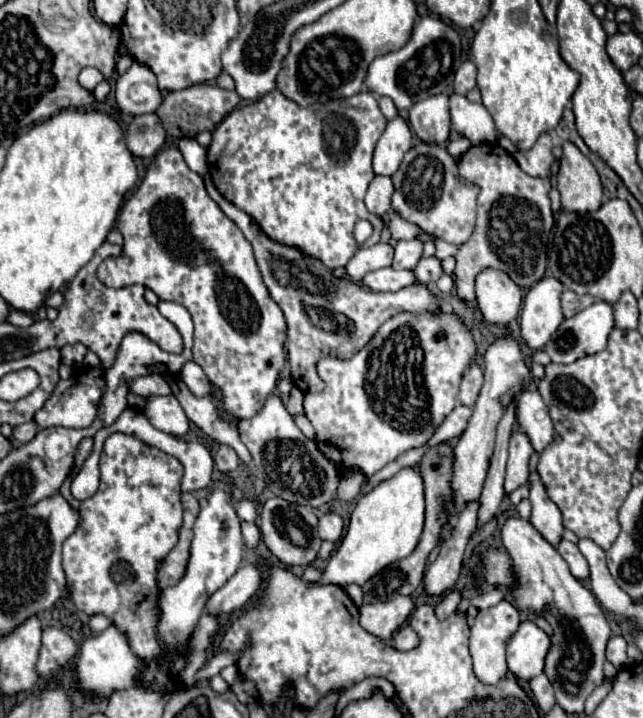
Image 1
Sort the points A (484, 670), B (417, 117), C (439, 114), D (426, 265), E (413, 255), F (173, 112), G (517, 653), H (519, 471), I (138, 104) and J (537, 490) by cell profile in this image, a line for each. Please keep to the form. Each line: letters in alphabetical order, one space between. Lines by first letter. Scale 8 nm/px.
A
B C
D
E
F
G
H
I
J

